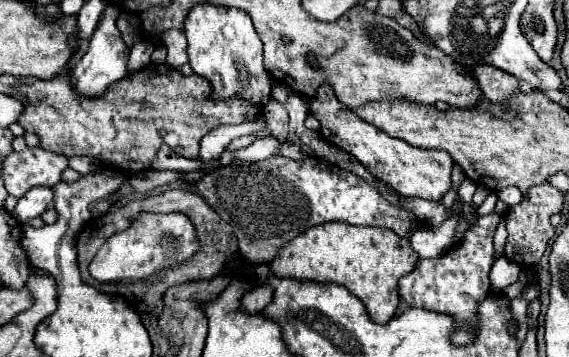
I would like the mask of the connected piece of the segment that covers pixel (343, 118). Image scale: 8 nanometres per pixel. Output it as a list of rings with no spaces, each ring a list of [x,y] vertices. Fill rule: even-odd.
[[[322,85],[316,91],[316,95],[310,99],[310,113],[320,121],[320,135],[328,143],[360,159],[360,163],[366,165],[378,179],[382,179],[384,183],[390,183],[402,195],[416,195],[428,201],[442,201],[446,191],[452,187],[450,173],[452,173],[454,161],[446,151],[412,147],[402,139],[394,139],[386,135],[378,127],[362,121],[348,107],[340,105],[328,85]]]

